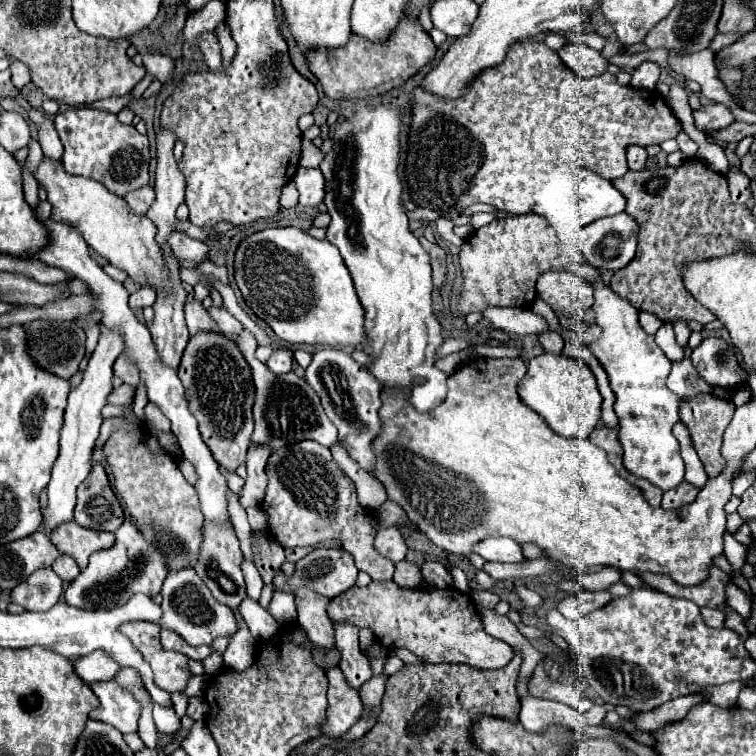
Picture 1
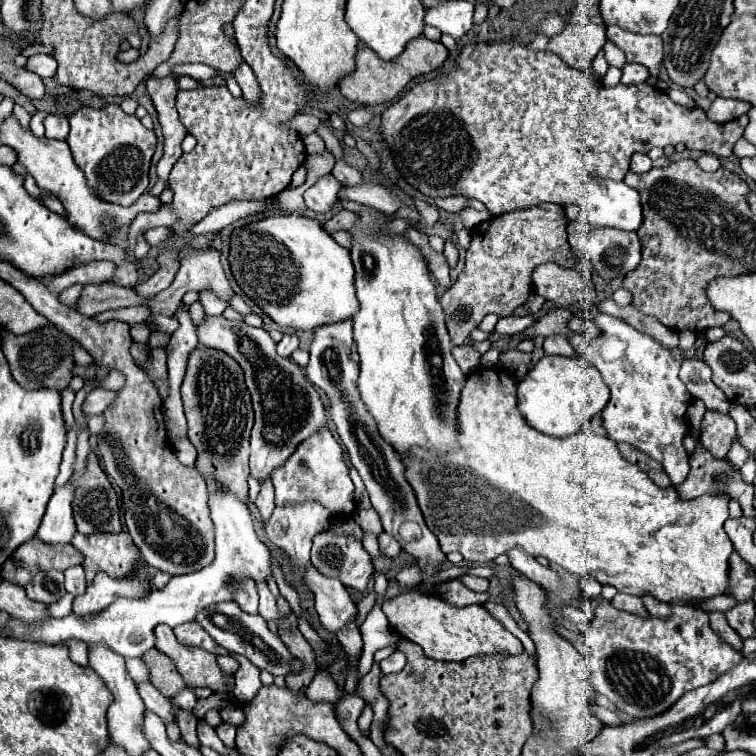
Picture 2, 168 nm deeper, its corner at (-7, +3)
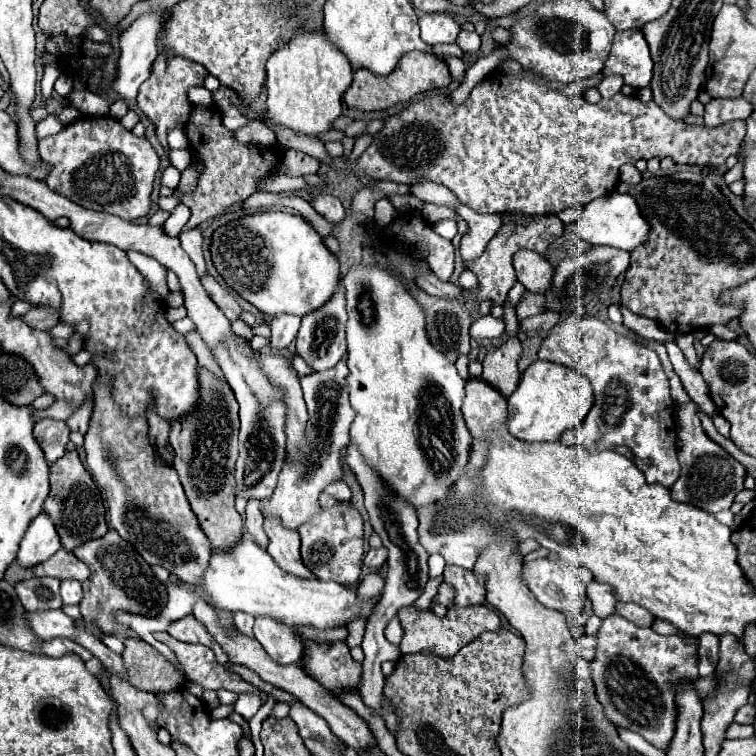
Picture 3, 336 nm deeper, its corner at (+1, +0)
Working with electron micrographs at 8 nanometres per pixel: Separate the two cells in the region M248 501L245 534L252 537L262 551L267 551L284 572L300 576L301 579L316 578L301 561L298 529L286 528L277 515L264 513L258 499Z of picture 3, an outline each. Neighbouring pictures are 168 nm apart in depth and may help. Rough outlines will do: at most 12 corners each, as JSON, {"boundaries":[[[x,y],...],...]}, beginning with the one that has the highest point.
{"boundaries":[[[248,501],[244,519],[245,534],[262,551],[268,539],[263,528],[261,501]],[[262,513],[267,552],[284,572],[316,578],[300,556],[298,529]]]}

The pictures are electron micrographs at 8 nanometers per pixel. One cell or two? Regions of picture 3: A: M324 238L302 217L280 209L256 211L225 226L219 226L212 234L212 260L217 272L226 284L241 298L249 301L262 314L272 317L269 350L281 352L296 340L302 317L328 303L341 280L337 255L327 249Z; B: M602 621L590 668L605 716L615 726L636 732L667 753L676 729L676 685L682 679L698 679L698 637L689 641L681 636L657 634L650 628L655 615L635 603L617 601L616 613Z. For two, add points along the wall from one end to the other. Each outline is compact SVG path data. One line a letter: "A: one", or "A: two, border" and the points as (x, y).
A: two, border (271, 316), (275, 314), (296, 314), (301, 317)
B: two, border (616, 613), (639, 626), (649, 627)

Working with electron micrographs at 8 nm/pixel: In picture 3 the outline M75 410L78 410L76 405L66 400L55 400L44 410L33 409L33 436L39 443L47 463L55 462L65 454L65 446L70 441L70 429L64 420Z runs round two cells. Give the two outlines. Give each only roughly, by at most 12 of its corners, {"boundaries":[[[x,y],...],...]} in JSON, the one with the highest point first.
{"boundaries":[[[55,400],[49,408],[33,409],[34,423],[45,418],[67,420],[76,405]],[[62,420],[34,423],[33,436],[45,461],[65,454],[70,429]]]}

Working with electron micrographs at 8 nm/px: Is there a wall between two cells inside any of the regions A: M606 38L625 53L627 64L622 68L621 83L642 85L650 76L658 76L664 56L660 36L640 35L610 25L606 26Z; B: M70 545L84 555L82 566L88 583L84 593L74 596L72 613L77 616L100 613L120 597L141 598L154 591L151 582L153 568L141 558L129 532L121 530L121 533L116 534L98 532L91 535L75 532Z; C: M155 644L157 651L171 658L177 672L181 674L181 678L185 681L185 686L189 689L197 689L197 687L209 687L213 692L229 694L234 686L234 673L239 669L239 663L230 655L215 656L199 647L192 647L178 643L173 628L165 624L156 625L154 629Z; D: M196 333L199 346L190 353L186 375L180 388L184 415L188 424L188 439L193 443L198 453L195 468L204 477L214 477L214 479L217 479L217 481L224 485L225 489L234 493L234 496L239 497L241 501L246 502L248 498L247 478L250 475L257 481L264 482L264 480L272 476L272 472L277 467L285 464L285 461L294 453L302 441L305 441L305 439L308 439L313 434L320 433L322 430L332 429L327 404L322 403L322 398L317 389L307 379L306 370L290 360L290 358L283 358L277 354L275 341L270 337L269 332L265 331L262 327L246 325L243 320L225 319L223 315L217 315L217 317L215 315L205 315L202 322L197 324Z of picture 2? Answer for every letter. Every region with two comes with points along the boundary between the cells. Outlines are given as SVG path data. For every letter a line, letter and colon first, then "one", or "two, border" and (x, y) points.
A: two, border (627, 64), (629, 62), (640, 63), (649, 71), (650, 75)
B: two, border (140, 557), (131, 570), (123, 576), (115, 577), (107, 572), (98, 571), (88, 584)
C: two, border (216, 656), (217, 666), (225, 674), (233, 676)
D: two, border (199, 345), (226, 352), (242, 368), (253, 410), (253, 426), (249, 436), (250, 474)

